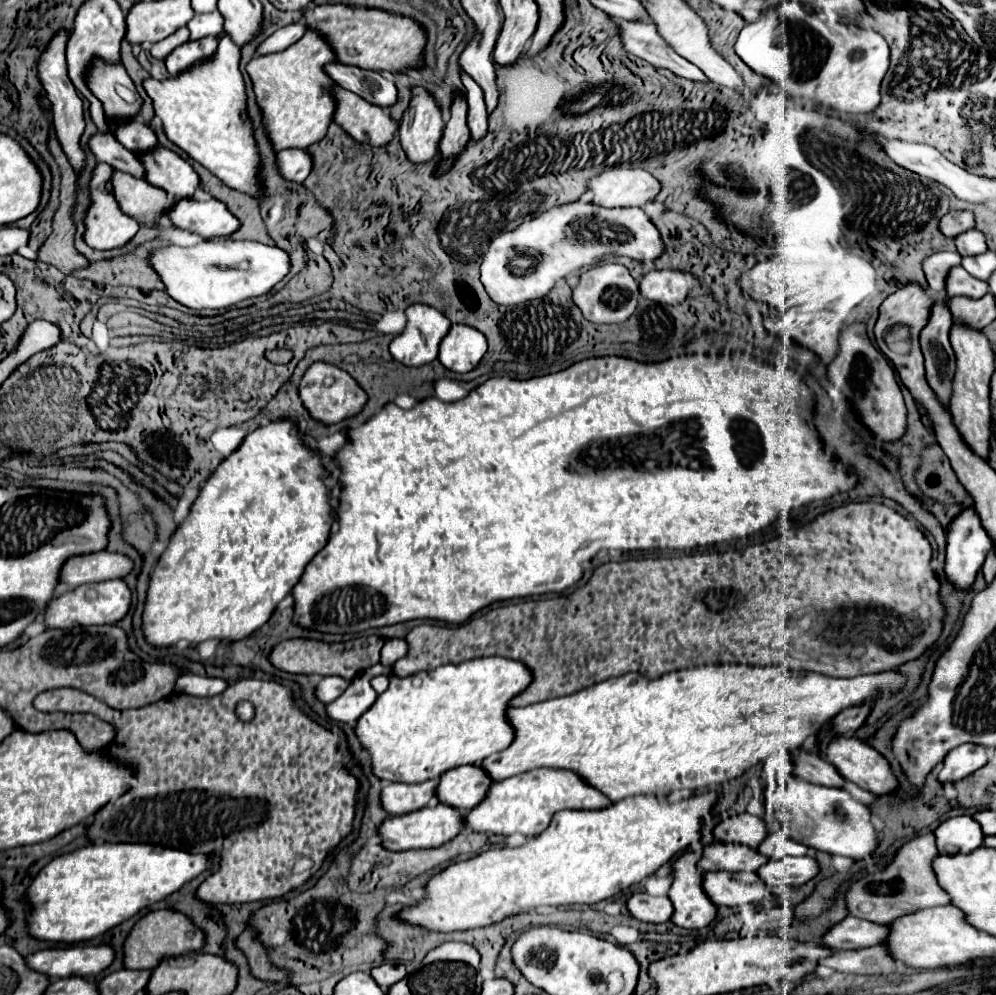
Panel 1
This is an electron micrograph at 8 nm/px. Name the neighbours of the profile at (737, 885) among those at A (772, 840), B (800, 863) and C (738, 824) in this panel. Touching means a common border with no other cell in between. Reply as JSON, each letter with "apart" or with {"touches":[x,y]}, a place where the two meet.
{"A":"apart","B":{"touches":[764,881]},"C":"apart"}

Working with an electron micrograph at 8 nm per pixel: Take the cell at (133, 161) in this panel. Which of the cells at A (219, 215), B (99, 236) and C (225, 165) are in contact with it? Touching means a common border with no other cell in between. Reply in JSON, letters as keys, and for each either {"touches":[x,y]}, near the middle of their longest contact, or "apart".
{"A":"apart","B":{"touches":[107,163]},"C":"apart"}

